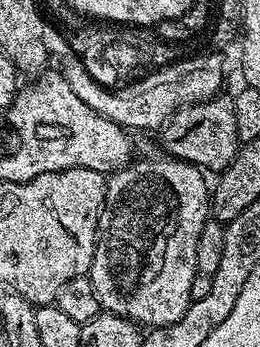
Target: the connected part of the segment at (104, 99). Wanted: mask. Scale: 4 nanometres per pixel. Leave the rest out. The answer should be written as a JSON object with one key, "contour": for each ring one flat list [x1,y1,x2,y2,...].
{"contour":[[68,56,62,67,66,84,94,112,98,112,106,120,124,127,129,132,135,130,159,131,176,110,184,106,192,106,195,102,207,102,217,97,220,90,220,62,216,58,192,58,189,62,177,60,161,70,153,70,145,78,137,78,135,82,119,88,109,88,98,84,86,72,79,58]]}

